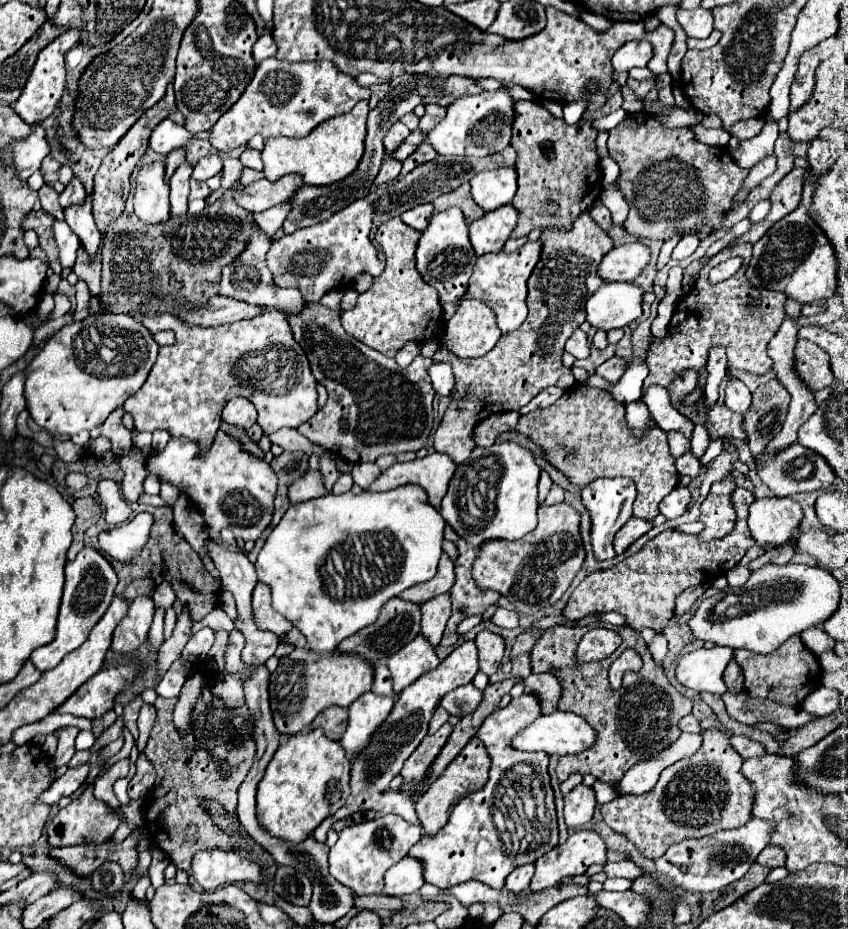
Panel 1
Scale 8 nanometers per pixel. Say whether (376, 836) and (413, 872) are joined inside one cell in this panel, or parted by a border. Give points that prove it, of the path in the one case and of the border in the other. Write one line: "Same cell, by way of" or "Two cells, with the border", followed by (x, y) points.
Two cells, with the border (382, 894), (384, 876), (389, 867), (392, 867), (409, 854)

